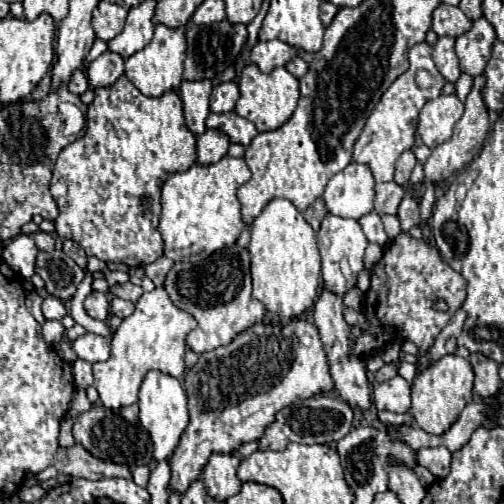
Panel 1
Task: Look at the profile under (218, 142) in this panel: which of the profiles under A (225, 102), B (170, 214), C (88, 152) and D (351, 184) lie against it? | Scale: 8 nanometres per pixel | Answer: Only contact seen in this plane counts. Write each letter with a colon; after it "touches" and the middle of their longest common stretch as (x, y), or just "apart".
A: apart
B: touches (211, 162)
C: touches (196, 148)
D: apart

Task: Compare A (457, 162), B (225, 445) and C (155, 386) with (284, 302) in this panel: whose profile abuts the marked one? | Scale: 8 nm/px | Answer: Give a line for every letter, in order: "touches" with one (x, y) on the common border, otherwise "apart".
A: apart
B: touches (291, 318)
C: apart

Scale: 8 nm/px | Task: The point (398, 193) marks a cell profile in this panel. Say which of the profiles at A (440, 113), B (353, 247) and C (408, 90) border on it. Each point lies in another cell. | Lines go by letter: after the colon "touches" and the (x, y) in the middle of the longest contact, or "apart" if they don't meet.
A: apart
B: apart
C: touches (384, 181)

